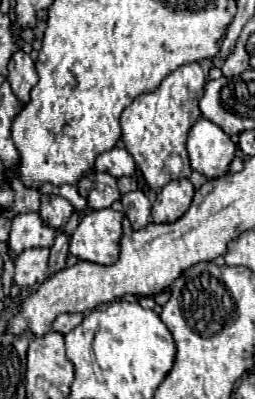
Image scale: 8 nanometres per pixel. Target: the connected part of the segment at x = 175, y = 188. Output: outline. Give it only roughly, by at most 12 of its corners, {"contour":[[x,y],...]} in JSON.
{"contour":[[175,179],[153,203],[155,223],[177,221],[191,205],[193,185]]}

